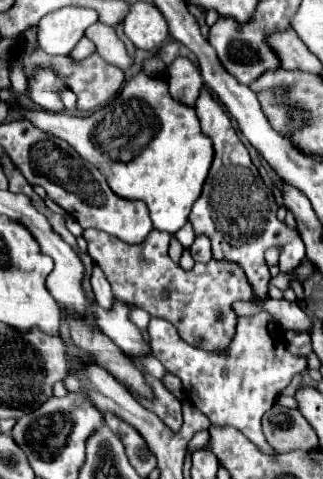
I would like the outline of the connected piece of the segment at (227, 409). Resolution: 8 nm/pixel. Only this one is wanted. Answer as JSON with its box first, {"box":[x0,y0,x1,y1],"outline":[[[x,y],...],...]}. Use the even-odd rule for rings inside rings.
{"box":[149,312,307,454],"outline":[[[257,312],[237,320],[235,336],[223,352],[207,352],[189,346],[179,338],[173,324],[163,318],[151,318],[149,338],[153,356],[175,374],[185,388],[191,404],[201,410],[215,426],[233,426],[241,430],[263,452],[273,454],[261,432],[261,416],[271,402],[291,384],[292,378],[307,368],[307,358],[292,355],[283,340],[277,340],[276,329],[269,325],[269,312]]]}

